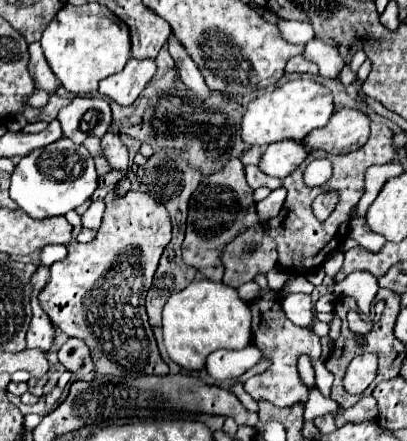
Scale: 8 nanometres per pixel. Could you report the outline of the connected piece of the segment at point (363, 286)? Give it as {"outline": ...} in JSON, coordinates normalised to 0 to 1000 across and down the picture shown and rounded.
{"outline":[[[870,615],[845,637],[821,646],[821,669],[826,673],[850,669],[875,678],[889,710],[909,705],[909,692],[924,664],[929,664],[929,633],[904,615]]]}

